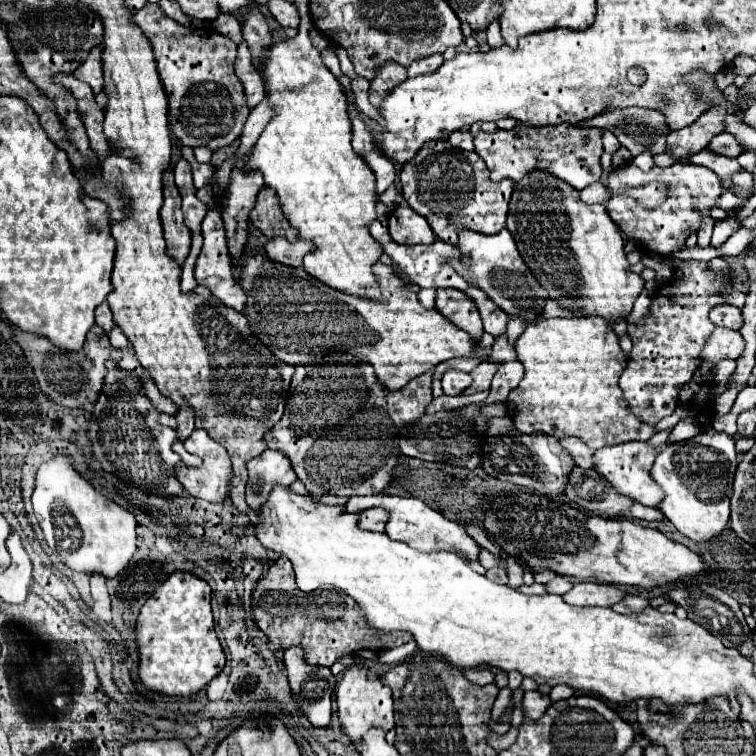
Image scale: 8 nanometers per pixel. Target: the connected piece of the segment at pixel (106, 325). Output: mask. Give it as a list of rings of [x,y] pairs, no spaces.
[[[101,303],[101,305],[97,307],[95,321],[97,321],[97,325],[101,325],[105,331],[111,331],[111,329],[113,329],[115,321],[113,321],[113,315],[111,315],[111,309],[109,309],[107,303]]]

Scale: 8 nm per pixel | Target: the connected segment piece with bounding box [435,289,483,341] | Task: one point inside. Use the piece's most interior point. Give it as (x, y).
(456, 306)

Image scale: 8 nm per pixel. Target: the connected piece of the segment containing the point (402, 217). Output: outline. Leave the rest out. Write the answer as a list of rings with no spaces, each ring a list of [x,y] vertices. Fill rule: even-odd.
[[[399,205],[389,217],[389,233],[395,243],[403,245],[429,245],[435,235],[425,217],[417,215],[409,205]]]

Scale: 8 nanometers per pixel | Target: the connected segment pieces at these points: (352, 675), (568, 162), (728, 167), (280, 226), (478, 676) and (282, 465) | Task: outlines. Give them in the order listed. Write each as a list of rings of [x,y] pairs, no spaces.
[[[355,663],[351,669],[345,671],[339,689],[337,689],[337,705],[339,705],[339,719],[341,729],[351,737],[353,745],[359,747],[363,733],[373,727],[381,727],[387,733],[387,741],[395,741],[395,723],[393,723],[393,699],[391,689],[379,681],[379,673],[369,667],[367,663]]]
[[[517,123],[511,131],[495,131],[495,133],[479,131],[475,135],[475,151],[487,163],[493,181],[501,179],[519,181],[523,175],[541,169],[549,171],[551,175],[567,181],[577,191],[581,191],[601,177],[599,157],[603,153],[603,143],[599,143],[597,131],[599,129],[577,127],[569,123],[561,123],[555,127],[553,125],[535,127]]]
[[[703,149],[699,153],[693,153],[689,157],[689,161],[693,165],[703,165],[711,171],[715,171],[719,177],[731,177],[735,175],[737,171],[741,171],[741,165],[737,163],[737,159],[729,159],[729,157],[723,157],[723,155],[717,155],[713,153],[711,149]]]
[[[263,187],[259,191],[257,203],[255,203],[249,219],[269,239],[285,237],[289,241],[295,241],[295,237],[297,237],[297,231],[291,229],[285,213],[281,211],[281,203],[277,201],[277,193],[273,193],[273,189]]]
[[[469,669],[469,671],[465,671],[465,677],[467,677],[471,683],[481,685],[481,687],[493,683],[493,679],[495,679],[495,675],[493,675],[489,669]]]
[[[267,449],[261,457],[251,459],[247,469],[247,503],[251,509],[259,509],[275,485],[291,485],[297,479],[289,457],[275,449]]]

